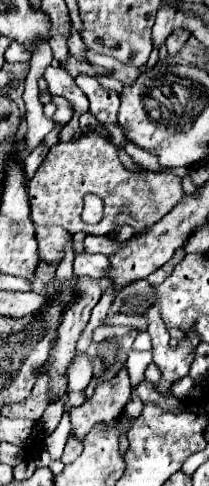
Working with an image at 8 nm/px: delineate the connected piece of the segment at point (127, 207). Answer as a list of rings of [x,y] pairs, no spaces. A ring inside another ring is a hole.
[[[95,130],[81,134],[75,142],[57,142],[51,146],[33,180],[29,180],[31,218],[35,226],[63,226],[71,234],[79,230],[85,230],[87,234],[109,234],[117,224],[131,224],[135,230],[149,228],[159,222],[183,194],[181,178],[175,174],[139,174],[123,168],[117,158],[117,148]],[[87,194],[99,196],[105,204],[101,222],[91,228],[81,222],[83,198]]]

